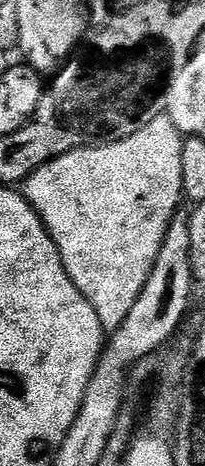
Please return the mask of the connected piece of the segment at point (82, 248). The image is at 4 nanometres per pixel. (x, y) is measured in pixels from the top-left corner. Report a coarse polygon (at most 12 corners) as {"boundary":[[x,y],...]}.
{"boundary":[[164,114],[22,185],[104,333],[183,200]]}

